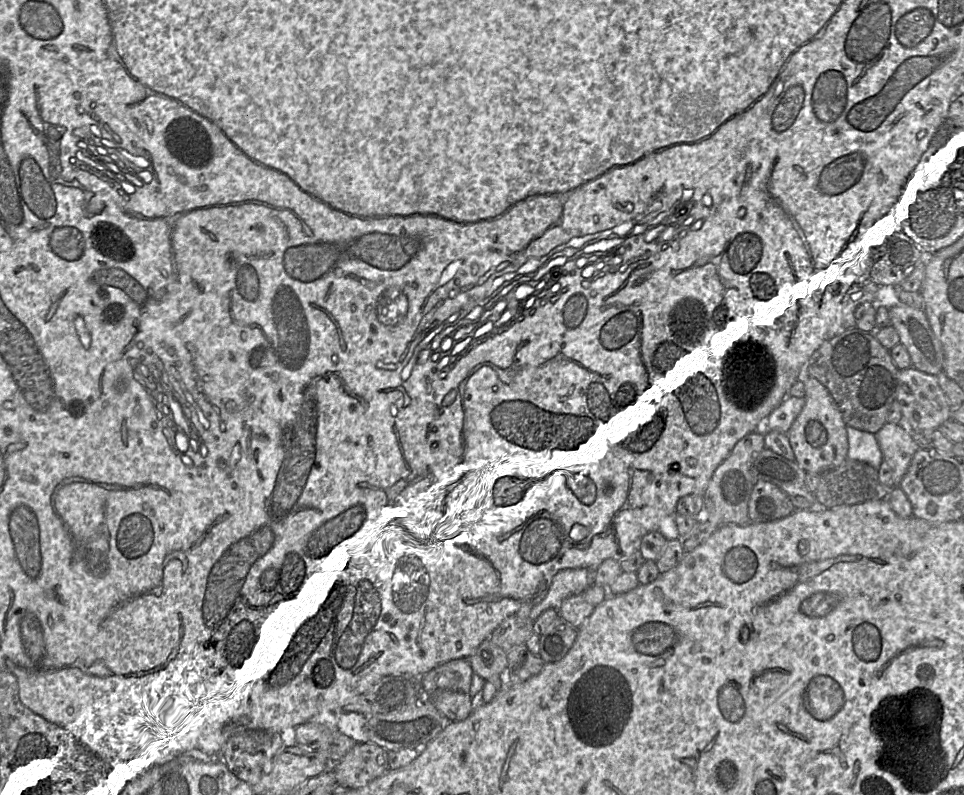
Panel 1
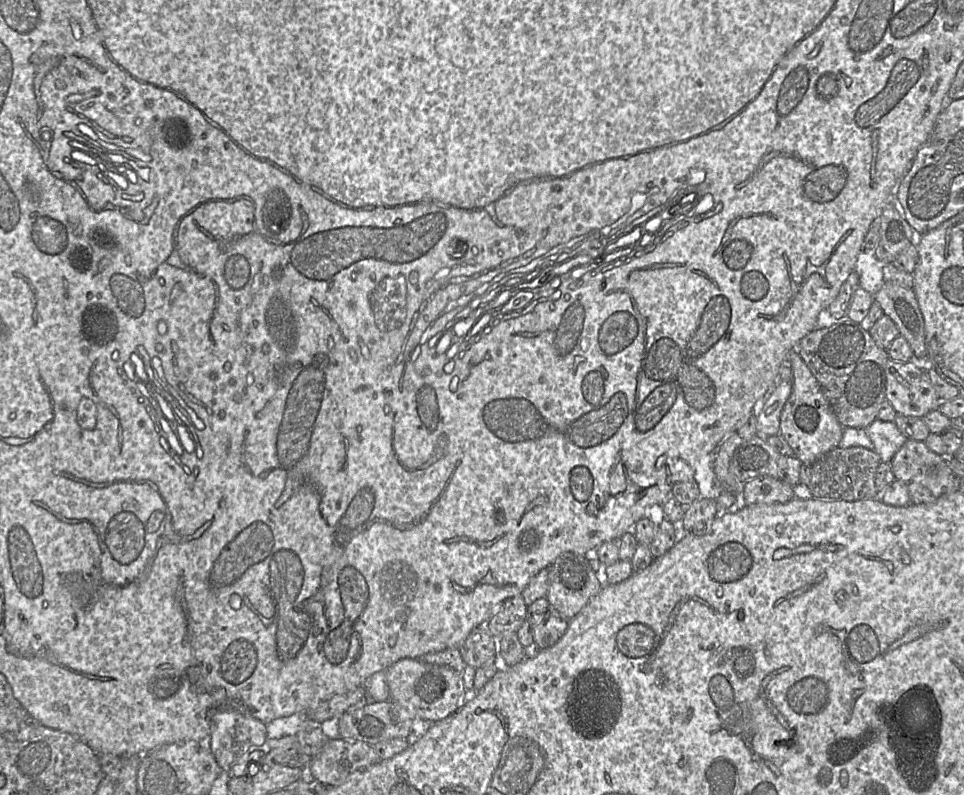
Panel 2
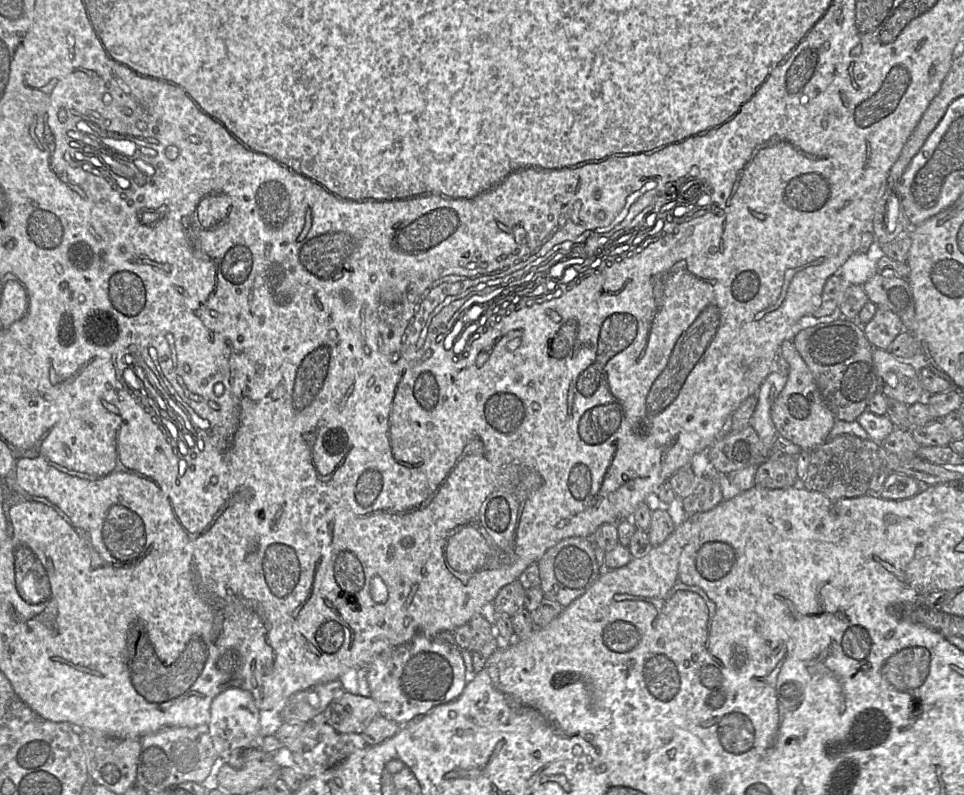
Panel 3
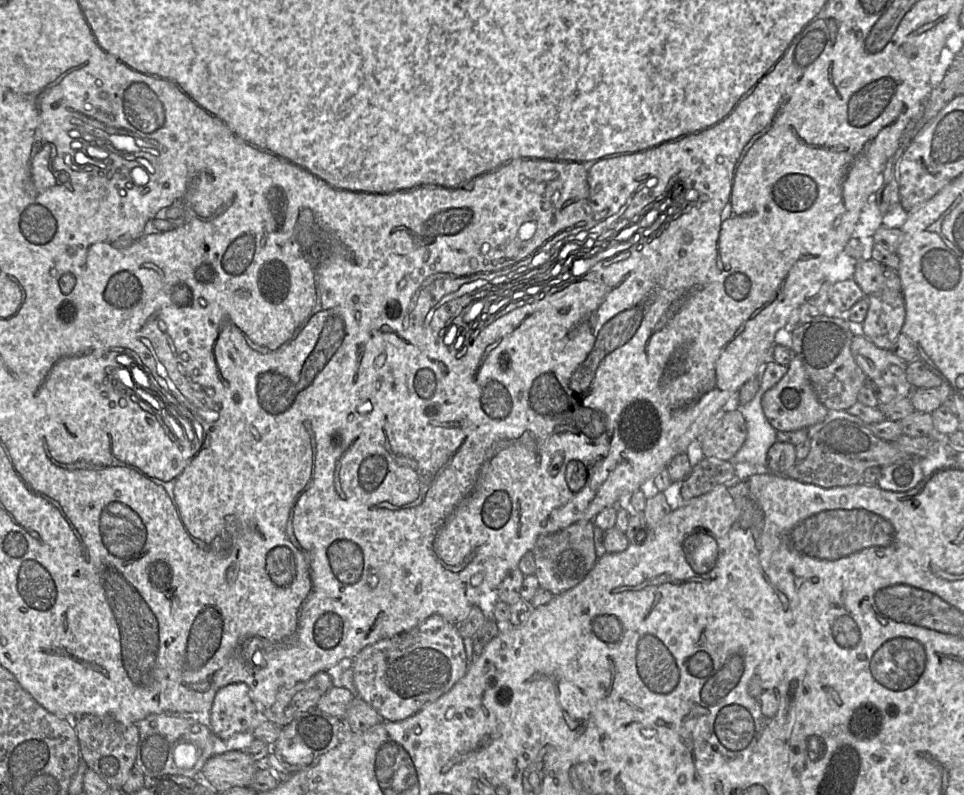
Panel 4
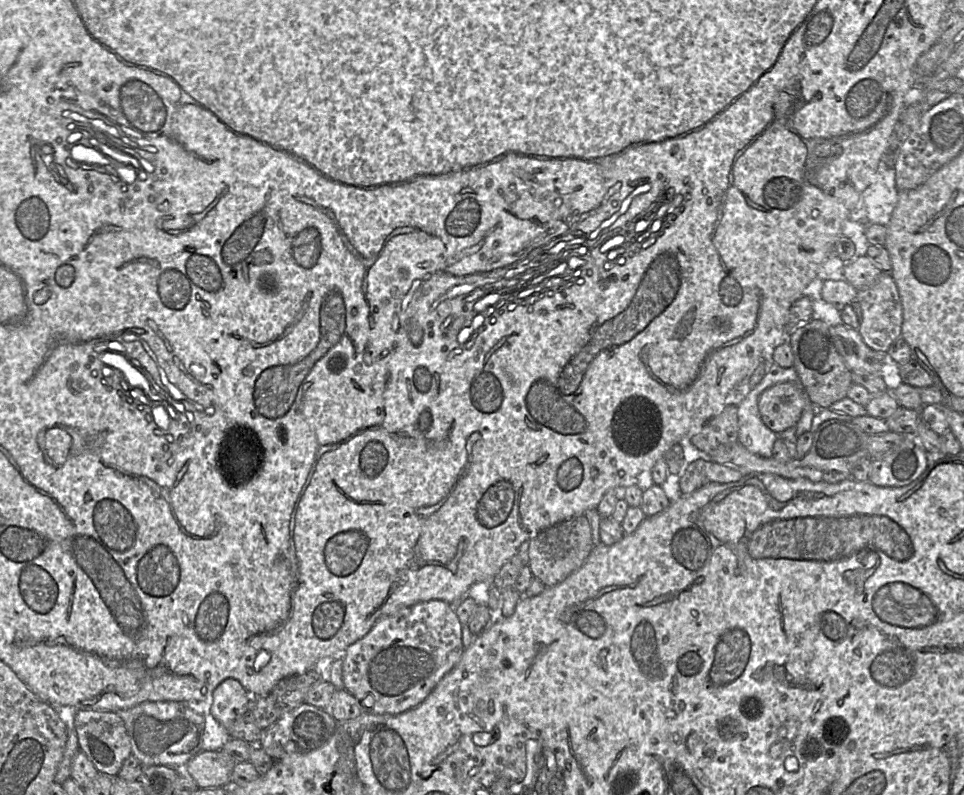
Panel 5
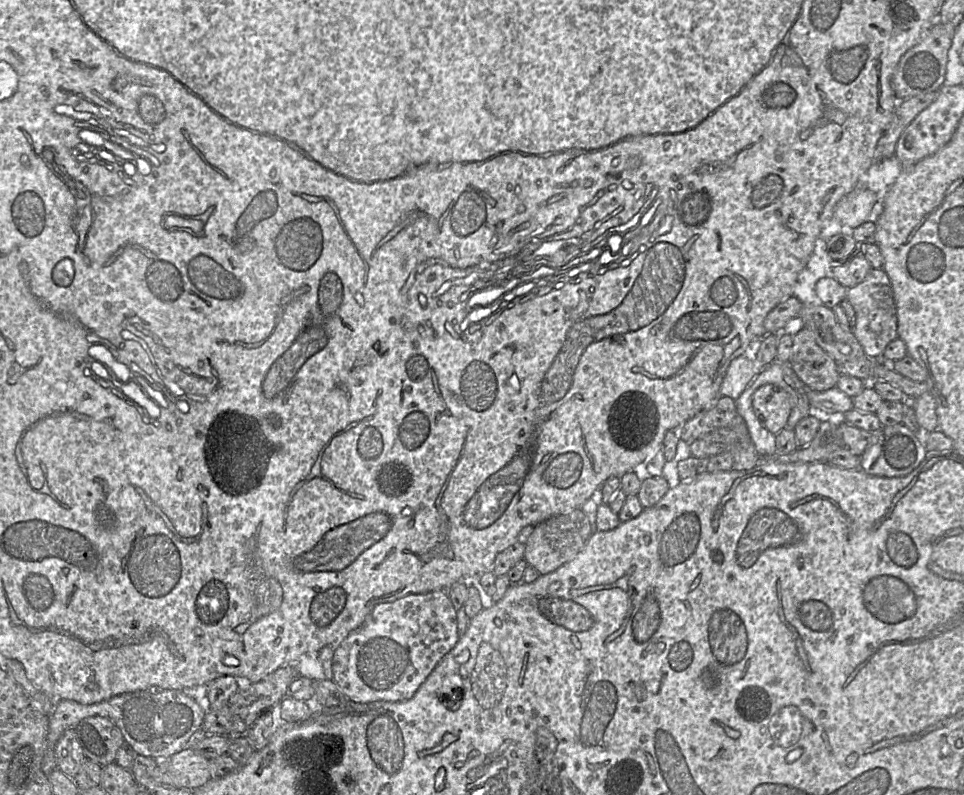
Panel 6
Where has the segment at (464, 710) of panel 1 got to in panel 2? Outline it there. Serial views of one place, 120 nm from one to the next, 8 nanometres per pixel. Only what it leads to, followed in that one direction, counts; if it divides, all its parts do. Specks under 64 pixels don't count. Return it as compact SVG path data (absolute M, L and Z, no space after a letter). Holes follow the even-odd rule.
M403 658L385 671L389 701L406 709L419 727L437 722L457 712L470 695L464 687L462 673L447 666L423 663L420 659Z

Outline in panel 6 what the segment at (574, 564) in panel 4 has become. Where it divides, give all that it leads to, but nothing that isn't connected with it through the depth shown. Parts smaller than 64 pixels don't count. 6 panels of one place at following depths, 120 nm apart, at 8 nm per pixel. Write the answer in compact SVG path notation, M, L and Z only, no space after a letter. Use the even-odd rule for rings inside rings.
M581 509L552 516L534 526L525 543L524 560L540 575L551 573L571 561L583 549L591 535L591 525Z

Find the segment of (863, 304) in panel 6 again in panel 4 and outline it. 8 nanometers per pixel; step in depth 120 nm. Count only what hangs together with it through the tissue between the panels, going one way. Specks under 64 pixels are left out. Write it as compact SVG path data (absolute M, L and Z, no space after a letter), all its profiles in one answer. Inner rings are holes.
M885 289L866 296L869 308L857 330L876 346L890 349L905 323L905 299L902 291Z

